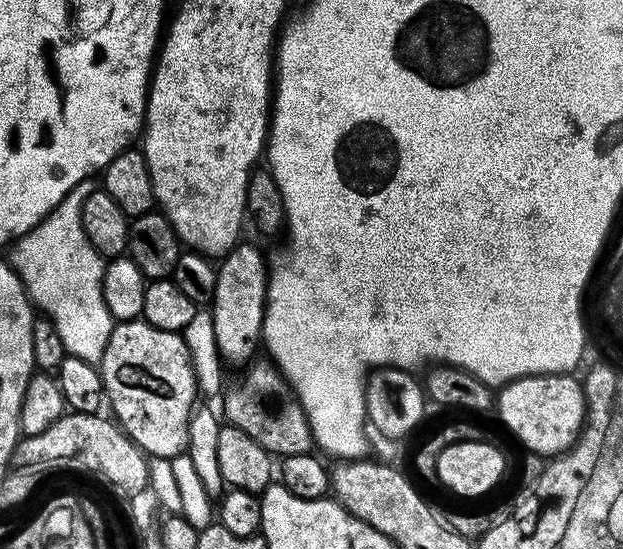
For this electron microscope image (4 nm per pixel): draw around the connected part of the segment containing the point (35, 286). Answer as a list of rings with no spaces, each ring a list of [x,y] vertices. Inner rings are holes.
[[[87,183],[72,189],[71,194],[49,212],[39,226],[19,237],[11,245],[10,263],[24,283],[29,301],[56,326],[65,353],[99,365],[106,354],[114,321],[112,311],[104,300],[106,264],[88,241],[84,219],[80,217],[89,191]]]

